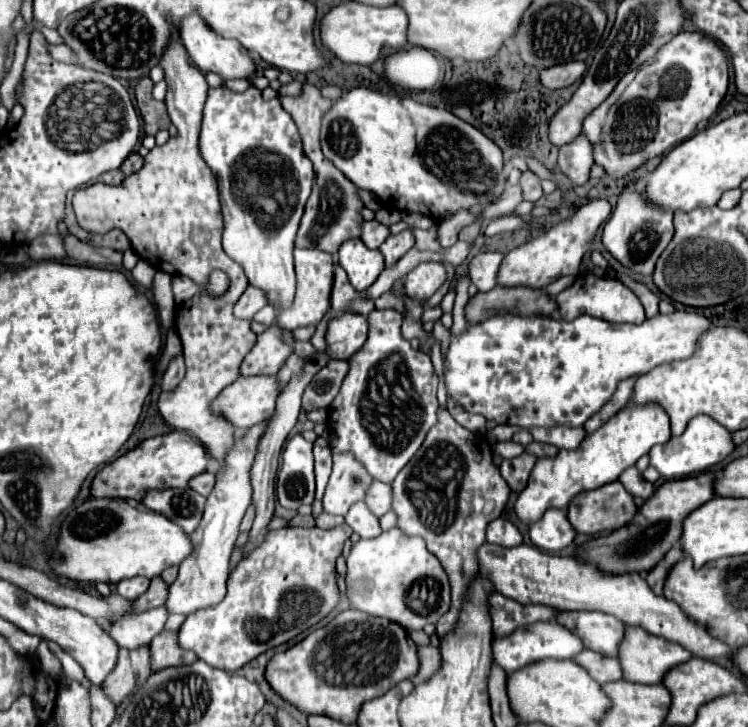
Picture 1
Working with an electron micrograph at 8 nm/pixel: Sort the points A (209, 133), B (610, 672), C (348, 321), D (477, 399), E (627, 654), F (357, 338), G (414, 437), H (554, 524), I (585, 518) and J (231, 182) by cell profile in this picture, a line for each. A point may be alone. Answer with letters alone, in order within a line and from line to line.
A J
B
C F
D
E
G
H
I

